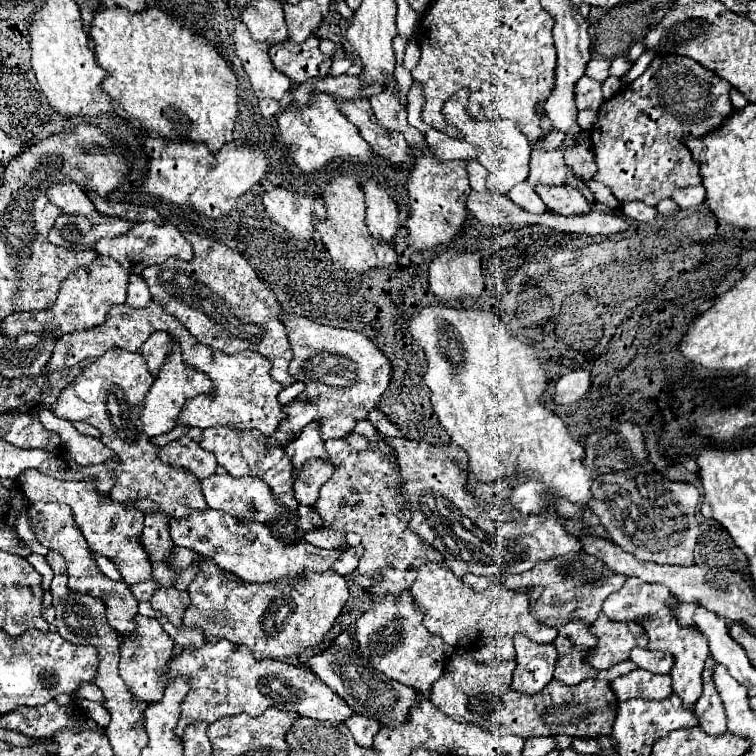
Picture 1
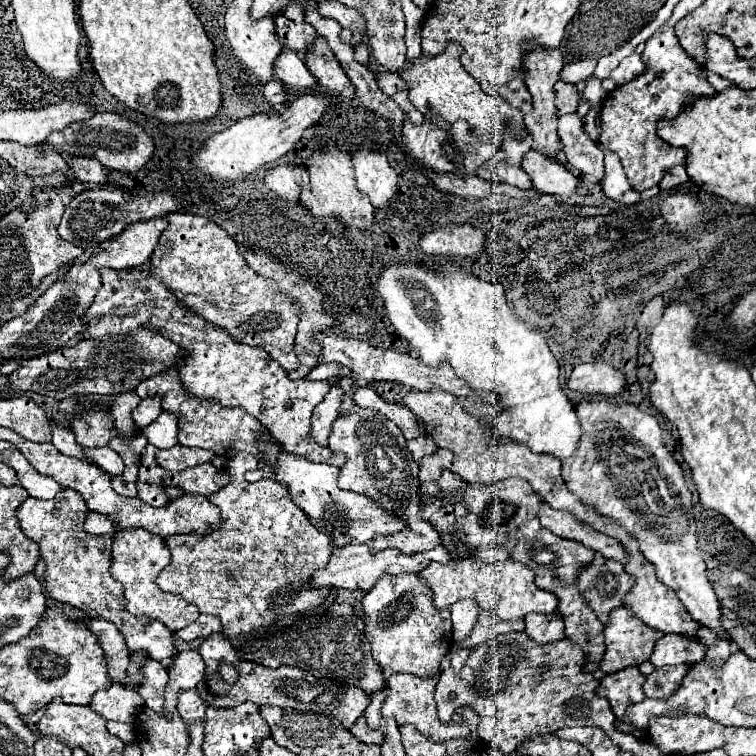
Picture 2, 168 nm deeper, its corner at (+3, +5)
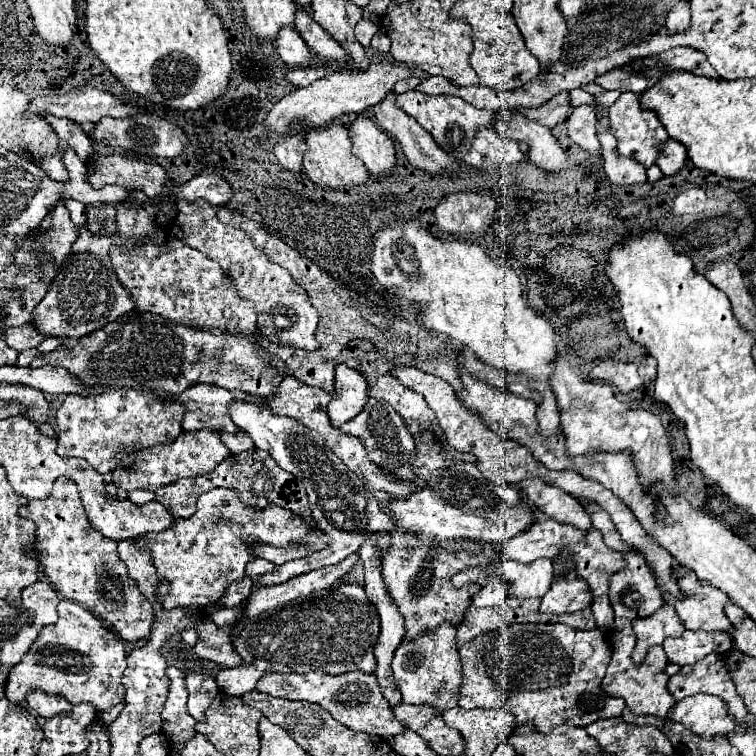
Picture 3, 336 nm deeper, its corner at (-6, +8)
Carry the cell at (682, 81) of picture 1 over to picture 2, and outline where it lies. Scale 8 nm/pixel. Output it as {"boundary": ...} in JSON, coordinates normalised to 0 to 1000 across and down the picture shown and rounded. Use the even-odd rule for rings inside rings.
{"boundary":[[[878,32],[862,45],[862,50],[854,56],[849,77],[857,93],[841,106],[817,114],[804,124],[796,140],[794,180],[794,190],[820,206],[831,241],[844,254],[868,246],[881,225],[907,214],[907,201],[902,196],[892,196],[868,180],[868,161],[876,156],[897,153],[905,146],[905,138],[913,135],[913,130],[947,124],[947,119],[934,108],[929,90],[899,61],[889,34]]]}

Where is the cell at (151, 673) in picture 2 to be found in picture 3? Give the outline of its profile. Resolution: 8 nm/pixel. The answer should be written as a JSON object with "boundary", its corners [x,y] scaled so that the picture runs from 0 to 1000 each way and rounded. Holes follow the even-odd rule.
{"boundary":[[[221,882],[221,896],[226,898],[224,919],[213,943],[216,970],[226,983],[226,996],[237,993],[247,978],[258,972],[258,951],[247,943],[247,914],[245,914],[245,890],[234,882]]]}

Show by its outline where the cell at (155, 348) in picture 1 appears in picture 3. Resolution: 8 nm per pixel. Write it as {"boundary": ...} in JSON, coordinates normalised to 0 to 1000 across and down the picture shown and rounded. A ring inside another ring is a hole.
{"boundary":[[[253,509],[239,522],[221,522],[216,525],[218,533],[237,533],[245,538],[242,549],[242,570],[287,570],[287,573],[316,573],[319,567],[311,565],[303,538],[308,533],[308,520],[287,512],[287,509]]]}

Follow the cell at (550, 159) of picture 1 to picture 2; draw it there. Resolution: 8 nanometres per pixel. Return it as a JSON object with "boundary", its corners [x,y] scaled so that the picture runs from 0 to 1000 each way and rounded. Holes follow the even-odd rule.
{"boundary":[[[693,56],[693,93],[696,93],[696,103],[693,111],[698,116],[698,122],[704,124],[704,148],[698,148],[693,153],[693,164],[706,185],[704,196],[712,198],[714,204],[722,204],[725,209],[735,209],[735,201],[741,198],[741,183],[735,177],[735,167],[738,167],[738,151],[735,151],[735,138],[733,138],[733,111],[738,106],[738,98],[746,87],[743,82],[743,71],[741,66],[725,66],[720,61],[709,61],[706,56]]]}

